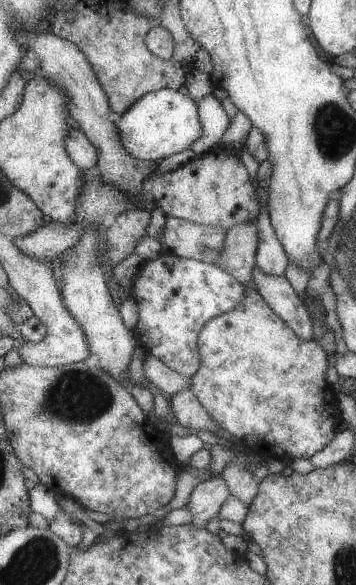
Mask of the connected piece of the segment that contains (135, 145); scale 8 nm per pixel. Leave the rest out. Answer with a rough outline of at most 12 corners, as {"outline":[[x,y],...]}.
{"outline":[[145,93],[115,122],[131,157],[163,160],[201,135],[197,102]]}

